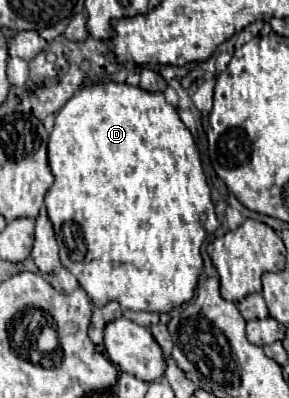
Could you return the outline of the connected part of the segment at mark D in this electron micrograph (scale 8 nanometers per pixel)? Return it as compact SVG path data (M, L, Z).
M99 82L99 84L87 84L77 94L71 96L71 100L57 112L55 126L49 136L49 168L55 176L55 182L51 186L51 194L45 196L45 206L49 220L55 228L57 244L61 250L61 264L79 280L81 288L87 292L91 302L95 306L105 306L111 300L117 300L123 308L135 310L135 312L171 312L173 308L181 306L183 302L189 302L195 294L195 286L199 280L199 274L203 270L203 256L201 256L201 244L207 238L211 230L219 228L219 220L215 216L215 206L211 202L211 190L207 184L207 178L201 168L201 158L195 146L195 140L181 122L177 108L167 104L163 92L145 92L139 86L119 84L119 82Z

